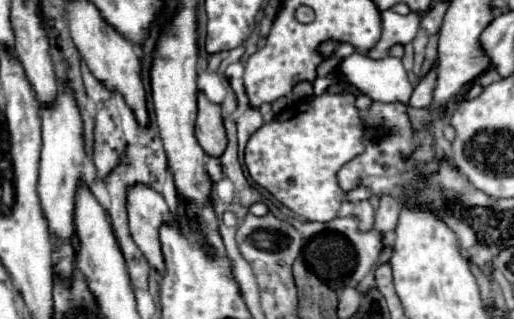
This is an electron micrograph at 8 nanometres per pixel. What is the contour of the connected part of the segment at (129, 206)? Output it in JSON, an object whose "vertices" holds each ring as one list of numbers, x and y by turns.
{"vertices":[[146,184,128,186,126,210,130,220,130,234,136,246,142,250,150,266,164,274,164,256,160,250,158,228,164,222,174,222,174,216,164,202,162,194]]}

